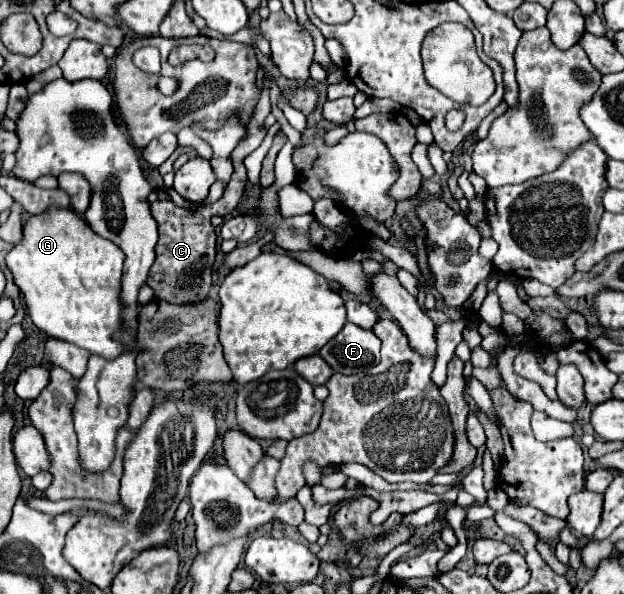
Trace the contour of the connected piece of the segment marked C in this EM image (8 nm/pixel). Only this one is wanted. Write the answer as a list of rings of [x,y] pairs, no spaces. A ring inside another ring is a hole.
[[[263,66],[265,80],[263,80],[263,92],[257,102],[255,114],[253,114],[253,124],[247,128],[247,140],[241,140],[237,148],[233,150],[233,166],[235,172],[223,192],[223,196],[207,206],[201,206],[197,210],[187,210],[175,206],[169,198],[159,198],[151,204],[151,214],[159,224],[159,242],[157,242],[157,260],[149,272],[147,284],[155,292],[155,300],[165,300],[169,304],[195,304],[203,302],[213,286],[213,262],[217,256],[217,234],[211,224],[213,216],[227,216],[239,208],[239,204],[245,198],[245,184],[247,184],[247,170],[243,166],[243,158],[257,148],[259,140],[265,136],[265,130],[259,128],[259,124],[271,114],[271,100],[269,100],[269,88],[271,88],[271,72]]]

